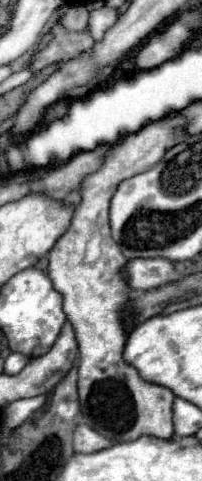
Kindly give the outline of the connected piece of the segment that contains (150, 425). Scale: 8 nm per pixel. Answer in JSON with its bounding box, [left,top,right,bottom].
[47,114,185,444]

